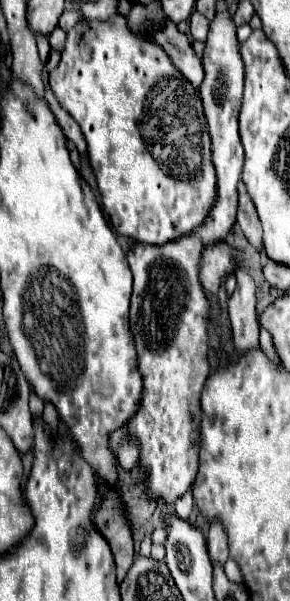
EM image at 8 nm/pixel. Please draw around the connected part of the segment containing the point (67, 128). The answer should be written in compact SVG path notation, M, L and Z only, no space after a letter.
M49 84L45 86L44 97L55 115L58 124L63 129L66 137L75 144L80 156L83 157L86 153L87 145L79 125L70 115L62 110L61 106L59 106L59 103L57 102L57 99L55 98Z

